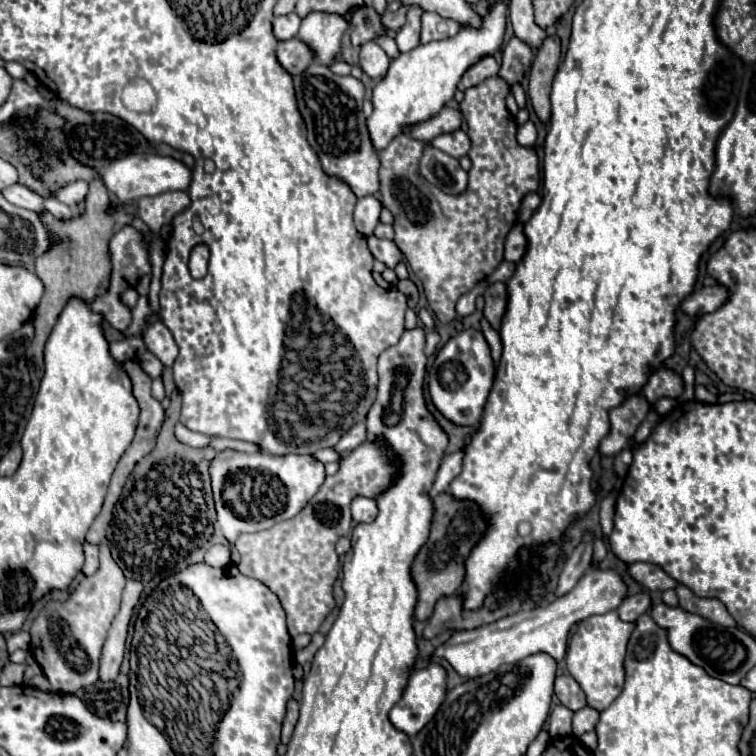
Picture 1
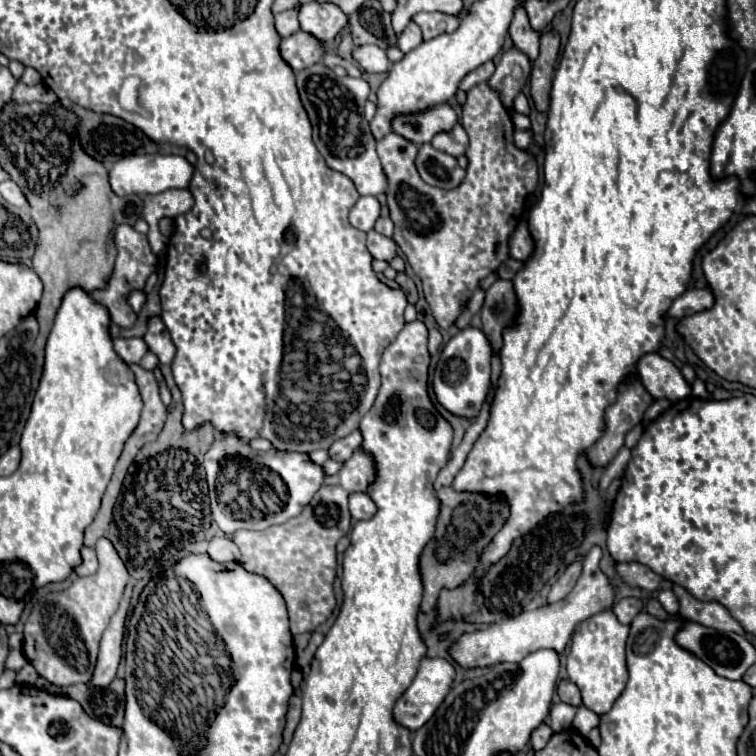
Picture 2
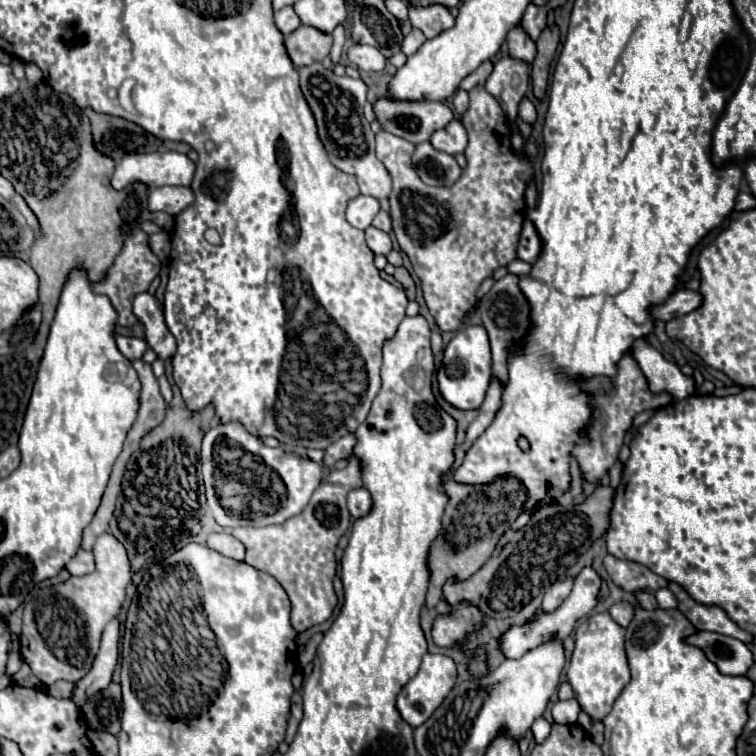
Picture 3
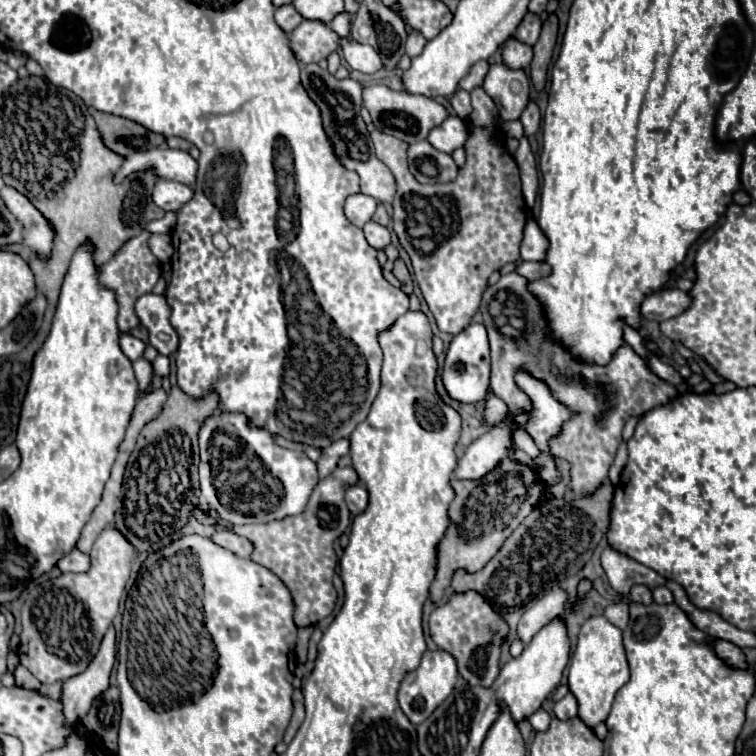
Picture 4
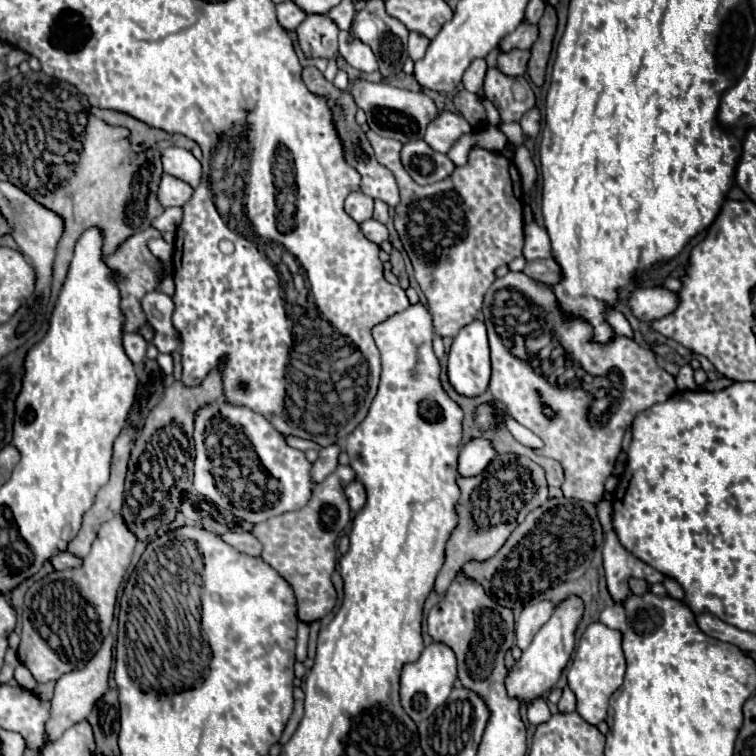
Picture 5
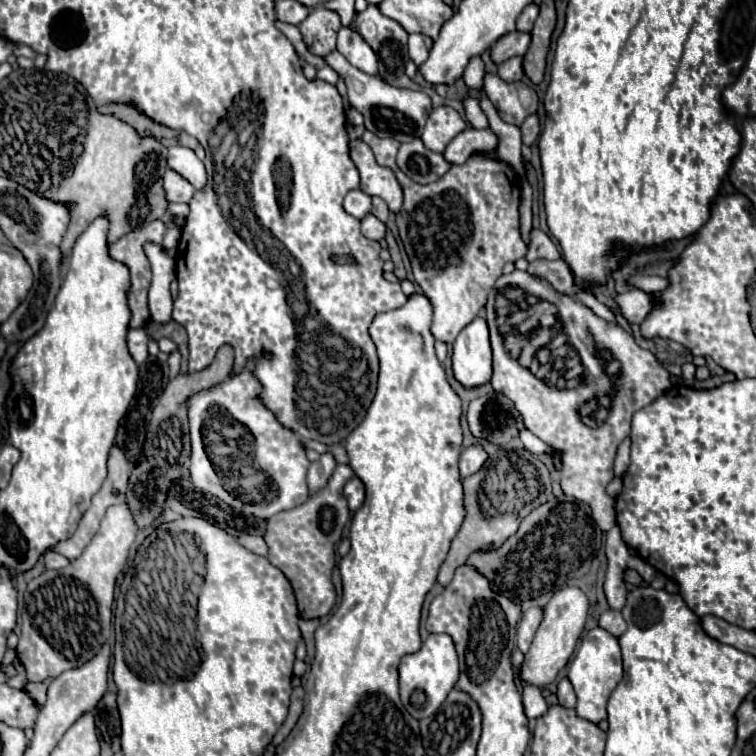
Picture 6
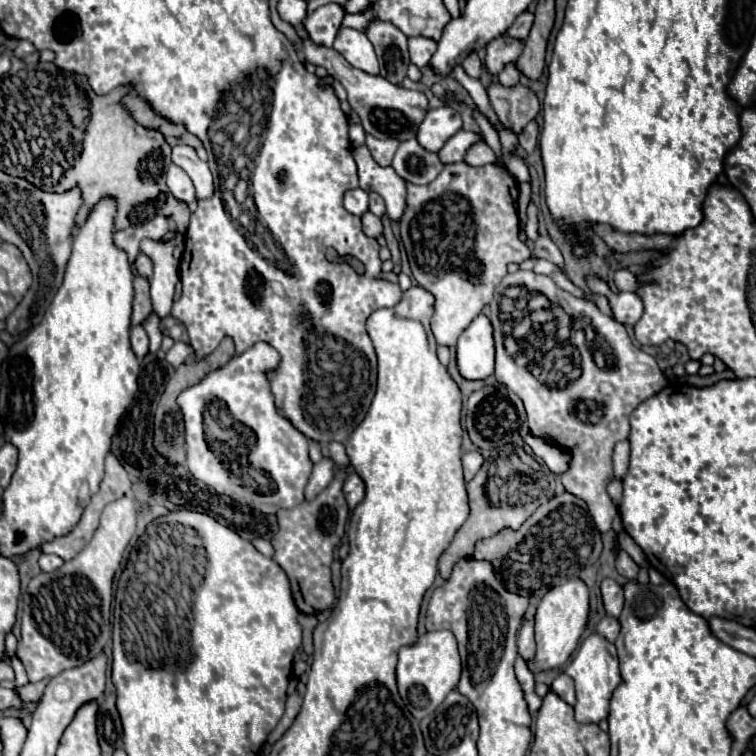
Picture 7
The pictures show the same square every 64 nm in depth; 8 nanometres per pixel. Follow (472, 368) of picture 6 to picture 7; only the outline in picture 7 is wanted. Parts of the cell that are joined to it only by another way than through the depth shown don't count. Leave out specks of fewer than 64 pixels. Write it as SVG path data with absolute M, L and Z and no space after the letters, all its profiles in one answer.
M480 314L460 334L456 364L466 380L486 380L494 372L494 342L490 320Z

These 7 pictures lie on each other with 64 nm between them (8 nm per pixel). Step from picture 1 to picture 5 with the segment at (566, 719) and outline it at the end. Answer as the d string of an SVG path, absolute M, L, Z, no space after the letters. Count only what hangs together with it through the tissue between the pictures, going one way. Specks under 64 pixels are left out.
M566 686L566 688L564 688L564 694L562 694L560 702L558 702L558 712L566 714L566 712L574 712L574 710L576 710L576 696L574 696L574 692Z

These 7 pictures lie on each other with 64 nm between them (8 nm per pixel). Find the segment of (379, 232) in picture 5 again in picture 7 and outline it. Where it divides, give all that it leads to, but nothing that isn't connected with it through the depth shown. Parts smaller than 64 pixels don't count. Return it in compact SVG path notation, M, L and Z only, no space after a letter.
M366 212L366 214L362 216L362 230L364 230L364 234L370 236L370 238L382 236L382 222L380 222L380 218L374 216L372 212Z

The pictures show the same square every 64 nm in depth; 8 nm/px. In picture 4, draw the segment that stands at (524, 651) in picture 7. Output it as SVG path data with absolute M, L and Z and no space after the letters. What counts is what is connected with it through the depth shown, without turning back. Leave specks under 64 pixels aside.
M556 588L554 592L546 592L534 608L530 608L518 624L518 638L528 644L532 636L544 628L550 620L560 616L564 612L564 602L568 598L568 592L564 588Z

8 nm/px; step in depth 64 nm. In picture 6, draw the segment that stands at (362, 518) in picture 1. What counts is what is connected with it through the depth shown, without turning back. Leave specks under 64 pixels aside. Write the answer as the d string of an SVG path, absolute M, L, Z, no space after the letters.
M354 476L354 478L344 486L344 496L348 498L350 510L356 512L356 510L362 506L362 502L364 502L364 484L362 484L362 480Z

